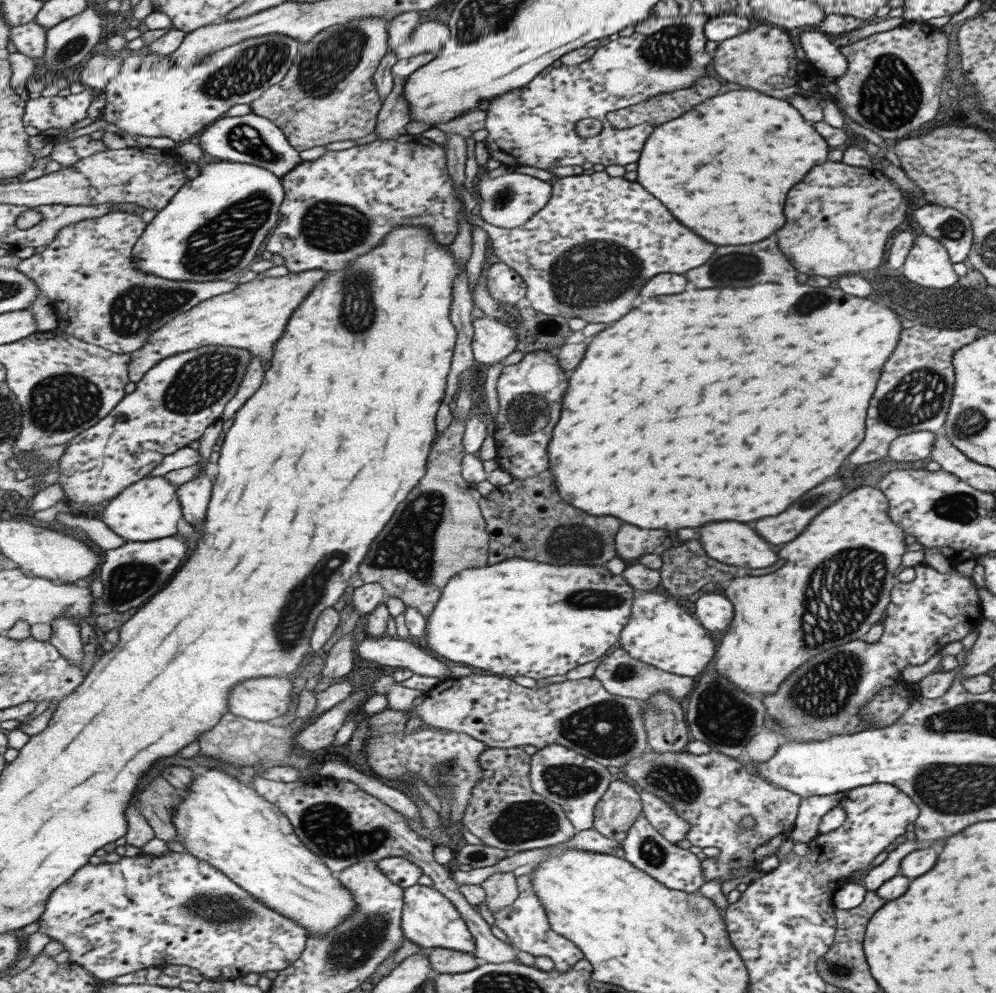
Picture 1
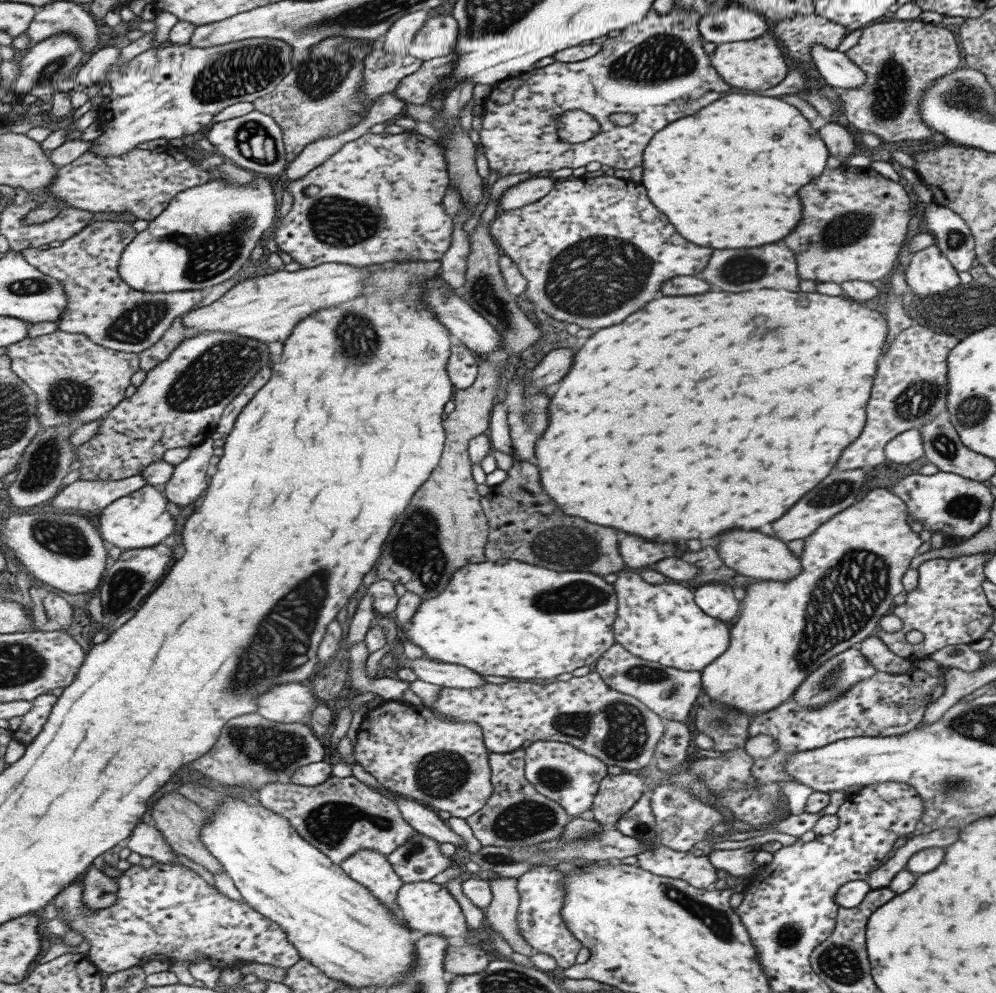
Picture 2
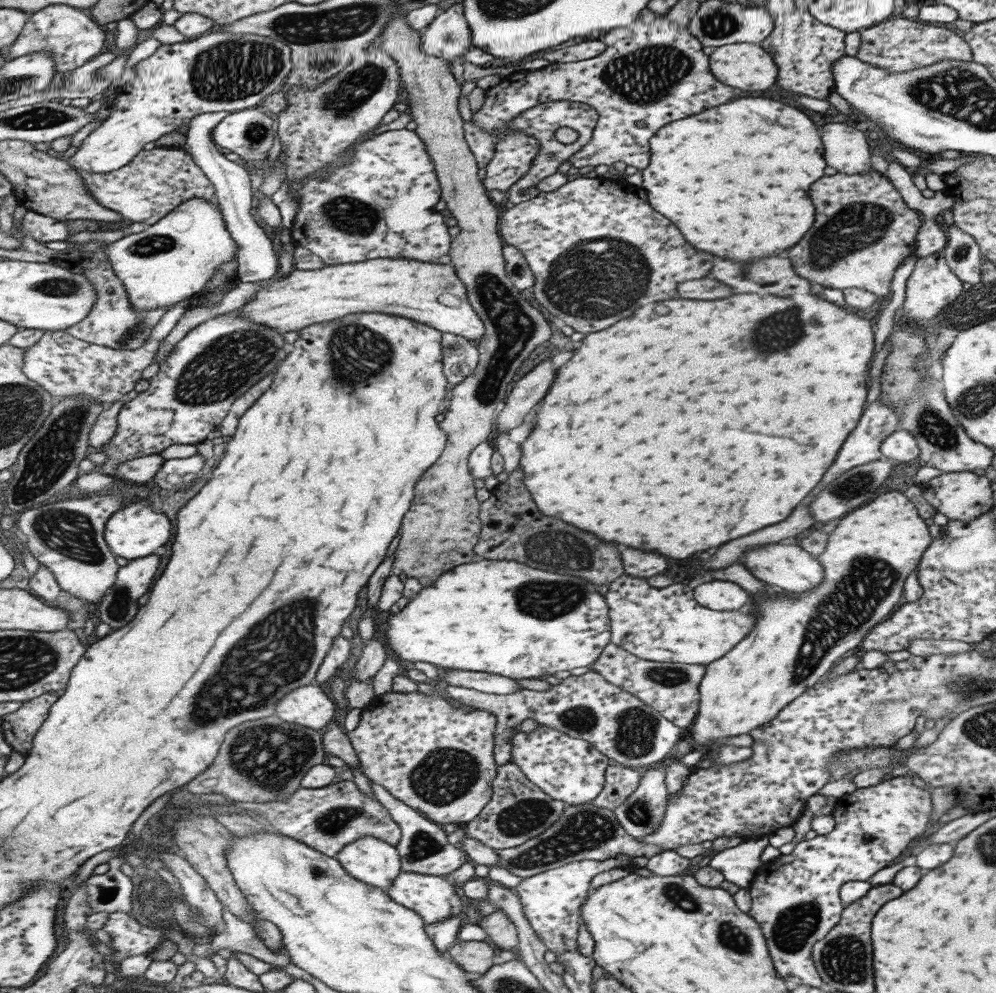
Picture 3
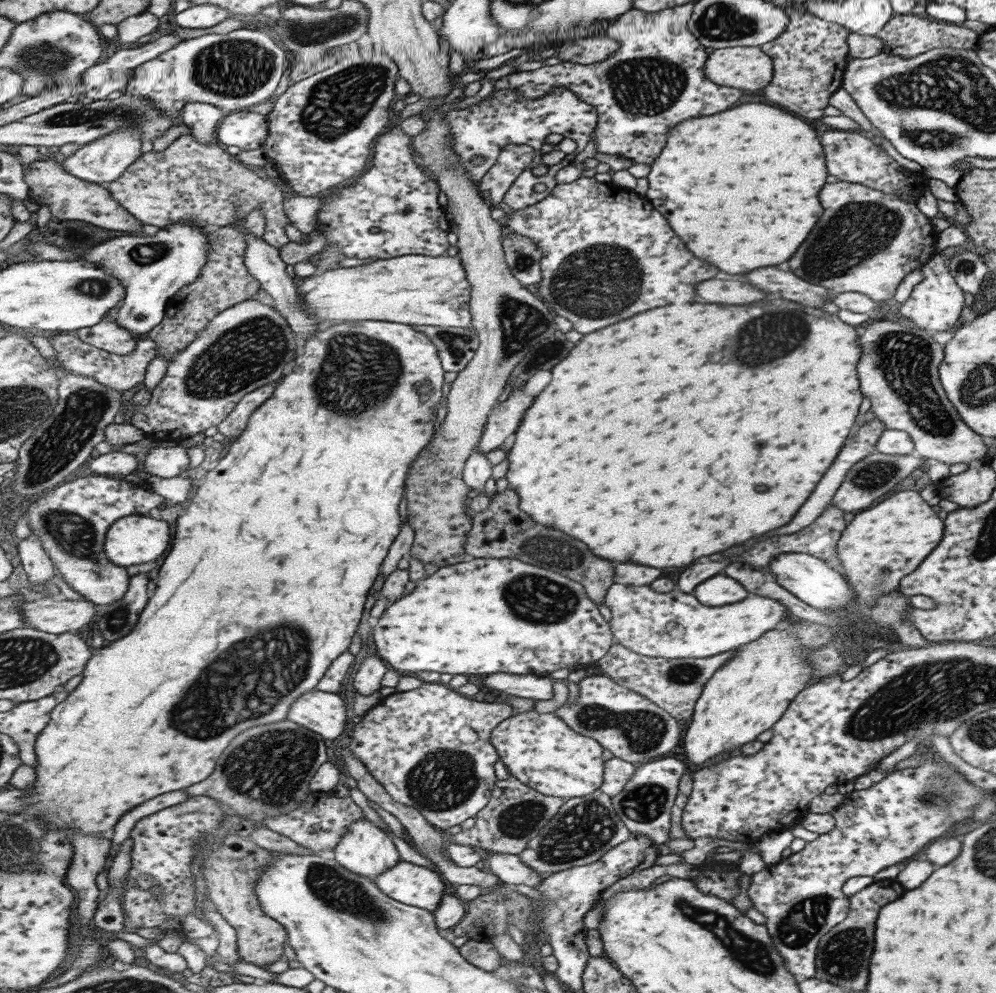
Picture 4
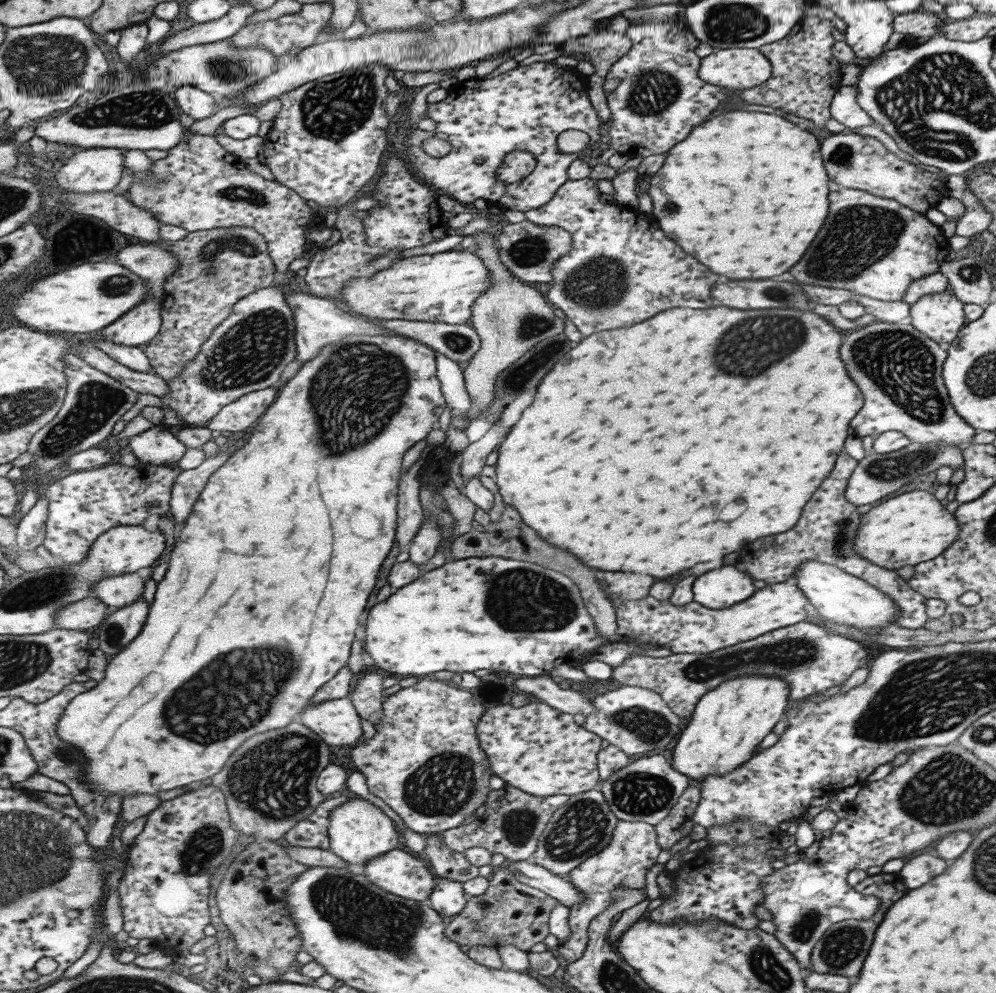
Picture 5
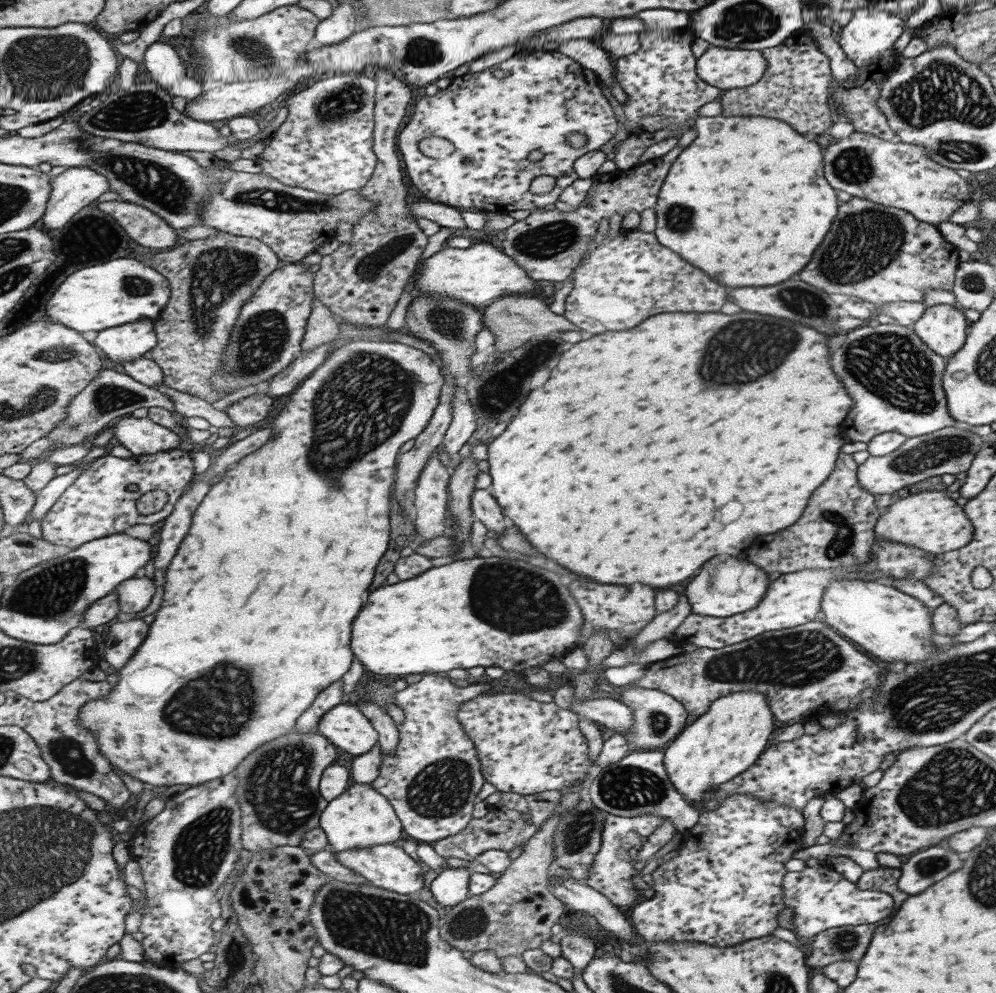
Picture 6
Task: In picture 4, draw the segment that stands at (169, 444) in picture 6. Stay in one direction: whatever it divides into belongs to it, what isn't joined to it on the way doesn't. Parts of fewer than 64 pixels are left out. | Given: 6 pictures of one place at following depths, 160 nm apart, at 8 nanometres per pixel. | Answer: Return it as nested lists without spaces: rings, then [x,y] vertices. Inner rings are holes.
[[[181,445],[154,447],[145,456],[144,468],[151,475],[175,478],[190,469],[190,456]]]

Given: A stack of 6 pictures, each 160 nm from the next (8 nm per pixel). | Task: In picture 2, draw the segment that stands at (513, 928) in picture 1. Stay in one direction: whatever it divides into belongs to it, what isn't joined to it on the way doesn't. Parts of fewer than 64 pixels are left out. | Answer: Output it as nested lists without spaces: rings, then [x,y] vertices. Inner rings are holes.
[[[538,866],[518,878],[521,902],[517,924],[520,933],[537,953],[548,954],[556,962],[556,972],[575,964],[575,957],[582,947],[580,941],[572,935],[561,915],[564,904],[564,888],[560,886],[563,872],[553,866]]]

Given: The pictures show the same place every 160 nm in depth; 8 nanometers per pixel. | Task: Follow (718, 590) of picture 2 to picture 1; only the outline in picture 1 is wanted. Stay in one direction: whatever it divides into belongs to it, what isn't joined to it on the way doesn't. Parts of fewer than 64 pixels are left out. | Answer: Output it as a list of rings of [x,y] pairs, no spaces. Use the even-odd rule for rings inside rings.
[[[702,592],[693,597],[693,614],[705,630],[725,630],[733,618],[733,613],[732,604],[721,592]]]

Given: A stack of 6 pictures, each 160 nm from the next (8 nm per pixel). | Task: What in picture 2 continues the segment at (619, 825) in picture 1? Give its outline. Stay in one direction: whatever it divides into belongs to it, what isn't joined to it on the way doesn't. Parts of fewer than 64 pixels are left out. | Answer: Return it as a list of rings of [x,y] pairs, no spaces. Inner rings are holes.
[[[620,773],[617,776],[606,774],[600,780],[599,790],[590,807],[592,819],[603,828],[613,829],[616,822],[648,788],[642,778],[633,774]]]

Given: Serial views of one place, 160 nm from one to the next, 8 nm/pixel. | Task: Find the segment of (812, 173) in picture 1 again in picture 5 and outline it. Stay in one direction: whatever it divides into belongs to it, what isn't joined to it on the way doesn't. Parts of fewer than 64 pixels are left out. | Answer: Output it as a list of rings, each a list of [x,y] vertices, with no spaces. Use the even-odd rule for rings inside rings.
[[[857,189],[829,192],[827,200],[827,220],[801,260],[789,268],[795,280],[811,286],[844,289],[883,302],[901,301],[914,280],[939,272],[940,264],[945,262],[950,250],[948,240],[922,214],[894,200]]]

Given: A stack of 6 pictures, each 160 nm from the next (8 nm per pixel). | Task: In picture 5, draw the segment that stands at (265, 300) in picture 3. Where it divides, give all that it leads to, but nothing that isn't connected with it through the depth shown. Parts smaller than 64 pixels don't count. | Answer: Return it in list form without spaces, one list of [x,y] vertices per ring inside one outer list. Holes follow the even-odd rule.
[[[455,248],[440,254],[423,254],[404,258],[392,264],[388,269],[378,270],[373,278],[355,278],[343,290],[342,298],[349,306],[350,311],[357,316],[372,320],[383,318],[385,320],[412,320],[423,322],[442,322],[445,324],[470,324],[473,303],[493,286],[491,268],[484,263],[484,258],[472,248],[461,250]]]

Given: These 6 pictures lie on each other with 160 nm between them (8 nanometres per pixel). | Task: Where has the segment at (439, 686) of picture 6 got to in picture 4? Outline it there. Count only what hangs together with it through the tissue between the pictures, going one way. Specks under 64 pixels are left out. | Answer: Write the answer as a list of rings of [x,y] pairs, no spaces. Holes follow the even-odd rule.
[[[423,682],[417,689],[406,692],[394,692],[392,695],[381,700],[374,708],[371,708],[363,716],[362,721],[354,726],[349,747],[353,749],[355,758],[359,758],[367,766],[367,770],[373,774],[373,778],[379,781],[395,800],[420,810],[421,814],[436,828],[453,828],[453,826],[459,826],[459,824],[463,824],[465,820],[469,820],[473,816],[479,815],[488,806],[489,802],[491,802],[493,789],[498,783],[496,766],[500,763],[500,754],[496,746],[492,744],[492,733],[496,731],[499,724],[504,723],[504,720],[512,718],[512,716],[513,706],[508,703],[475,701],[472,698],[465,697],[463,693],[452,689],[447,684],[441,682]]]

